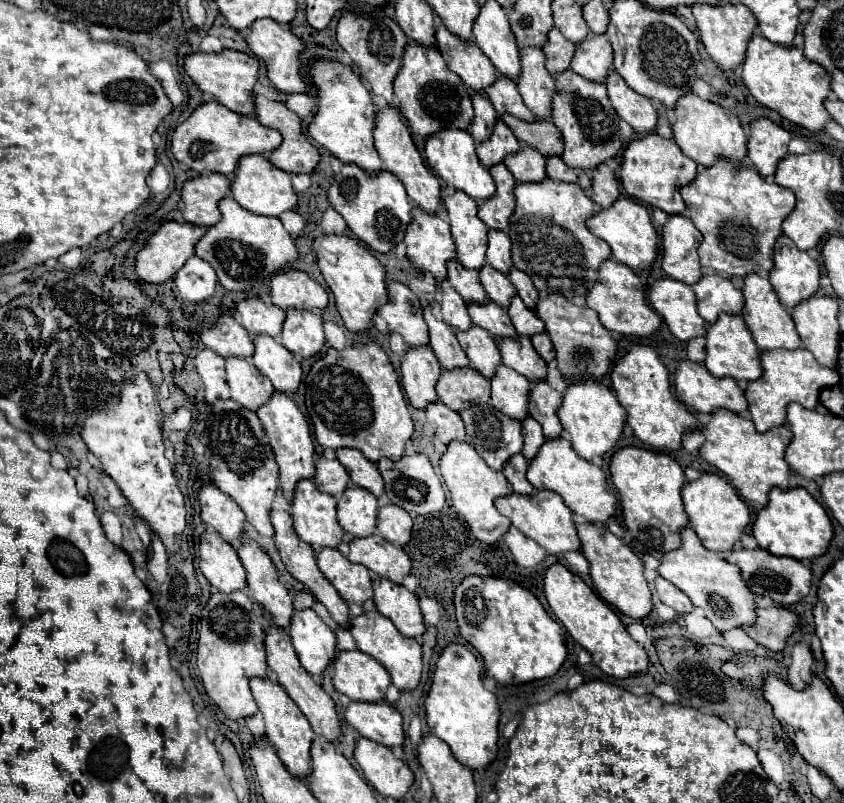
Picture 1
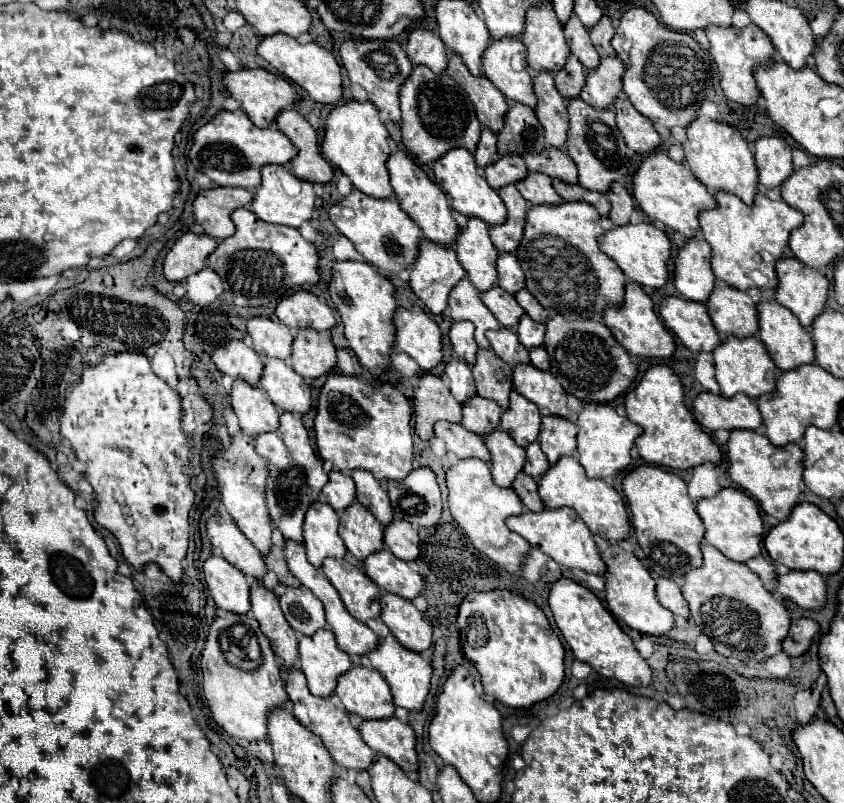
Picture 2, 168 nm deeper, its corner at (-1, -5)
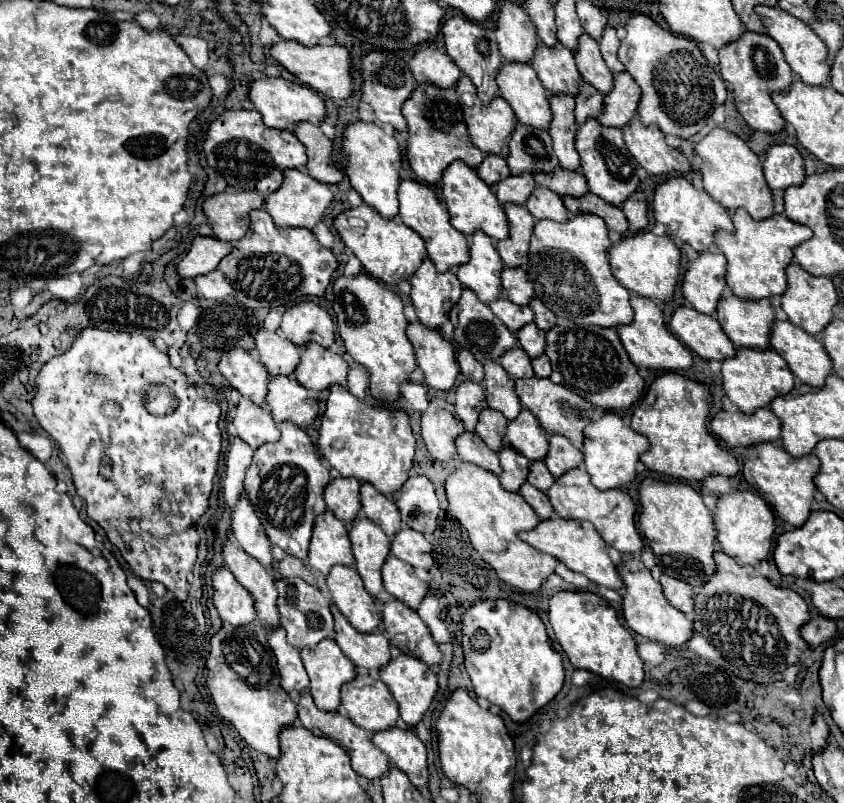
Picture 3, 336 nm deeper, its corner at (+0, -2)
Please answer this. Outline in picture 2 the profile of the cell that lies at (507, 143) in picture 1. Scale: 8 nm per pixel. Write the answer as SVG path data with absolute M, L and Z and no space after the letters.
M511 154L511 156L501 156L499 162L483 168L483 174L493 190L499 190L507 184L517 184L521 178L527 176L527 166L521 156Z

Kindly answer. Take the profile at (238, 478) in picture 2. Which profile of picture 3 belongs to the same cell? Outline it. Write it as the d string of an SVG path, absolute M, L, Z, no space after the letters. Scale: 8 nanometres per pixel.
M242 493L232 507L232 531L236 541L248 555L258 559L264 567L270 567L272 553L270 553L270 541L264 533L262 521L254 509L254 505L248 501L246 493Z

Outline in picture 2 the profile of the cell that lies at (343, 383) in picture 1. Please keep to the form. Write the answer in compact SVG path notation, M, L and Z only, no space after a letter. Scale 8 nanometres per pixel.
M333 372L319 394L315 442L319 456L323 460L331 460L341 472L363 468L379 482L405 480L413 462L411 404L389 384L359 380L355 376Z

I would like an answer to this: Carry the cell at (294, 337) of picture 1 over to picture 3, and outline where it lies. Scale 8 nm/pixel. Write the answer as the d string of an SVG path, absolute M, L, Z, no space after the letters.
M306 343L302 347L300 363L294 371L294 377L306 389L330 389L332 385L346 385L346 361L342 355L326 349L318 343Z

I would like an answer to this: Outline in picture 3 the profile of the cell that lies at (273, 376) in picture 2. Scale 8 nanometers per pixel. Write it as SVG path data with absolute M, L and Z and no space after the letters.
M274 375L268 383L266 403L276 423L292 421L300 427L308 427L318 415L316 397L298 385L292 375Z

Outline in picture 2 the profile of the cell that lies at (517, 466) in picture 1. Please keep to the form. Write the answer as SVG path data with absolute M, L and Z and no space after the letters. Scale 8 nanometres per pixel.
M519 472L515 482L513 482L513 490L517 492L517 496L521 498L521 502L525 504L527 510L531 512L541 512L545 510L545 506L541 504L541 498L539 498L539 492L537 492L537 482L527 476L525 472Z

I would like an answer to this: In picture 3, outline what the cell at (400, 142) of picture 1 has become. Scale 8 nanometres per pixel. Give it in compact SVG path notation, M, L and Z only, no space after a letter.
M402 179L400 187L398 187L398 199L400 199L400 213L398 213L400 221L404 225L410 225L412 229L416 229L416 233L424 239L428 257L434 261L438 271L448 271L448 269L458 267L460 263L468 261L470 255L468 255L466 235L450 225L450 213L444 209L436 191L430 185L422 183L422 181Z

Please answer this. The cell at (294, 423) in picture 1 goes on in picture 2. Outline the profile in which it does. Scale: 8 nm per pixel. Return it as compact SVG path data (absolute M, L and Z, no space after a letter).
M291 412L281 414L279 430L255 438L255 450L269 462L265 500L275 528L283 534L285 540L303 544L305 512L309 510L309 504L315 504L319 500L321 488L329 480L323 470L323 460L315 454L303 422Z

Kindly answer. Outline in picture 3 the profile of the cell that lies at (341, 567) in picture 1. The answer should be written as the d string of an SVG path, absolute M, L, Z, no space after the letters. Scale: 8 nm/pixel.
M336 565L326 577L334 605L362 633L372 633L382 621L382 613L374 597L364 589L354 567Z

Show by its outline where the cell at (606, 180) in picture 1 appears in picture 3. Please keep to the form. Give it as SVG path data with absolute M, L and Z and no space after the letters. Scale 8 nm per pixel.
M638 189L634 191L624 203L622 203L622 211L628 219L628 231L630 233L638 233L642 229L648 227L648 203L644 193Z

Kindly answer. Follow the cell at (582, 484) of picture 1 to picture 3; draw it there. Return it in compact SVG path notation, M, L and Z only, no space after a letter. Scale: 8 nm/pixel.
M578 467L578 469L570 469L568 473L560 475L554 485L546 491L556 515L564 517L564 519L576 519L576 521L590 521L596 531L600 533L600 537L614 549L618 549L620 553L636 553L644 547L642 537L636 529L634 523L634 513L636 513L636 505L630 499L630 495L626 495L620 489L608 489L608 491L600 491L590 483L588 473Z

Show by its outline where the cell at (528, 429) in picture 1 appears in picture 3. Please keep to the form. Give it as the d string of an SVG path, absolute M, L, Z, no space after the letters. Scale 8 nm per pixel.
M532 461L530 463L530 473L528 473L528 481L540 489L540 491L548 491L552 481L554 481L554 475L548 471L548 467L544 465L544 461Z

